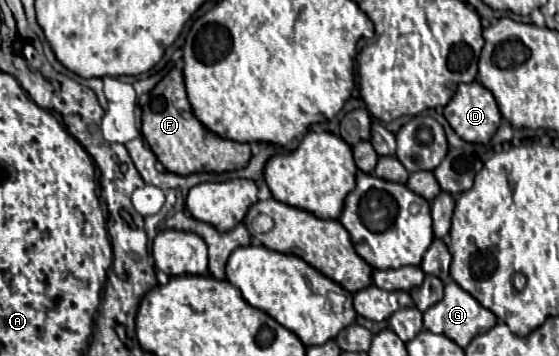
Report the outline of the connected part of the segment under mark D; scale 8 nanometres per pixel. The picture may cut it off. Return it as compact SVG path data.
M480 82L460 84L444 108L444 118L466 142L486 144L498 130L502 114L490 90Z

